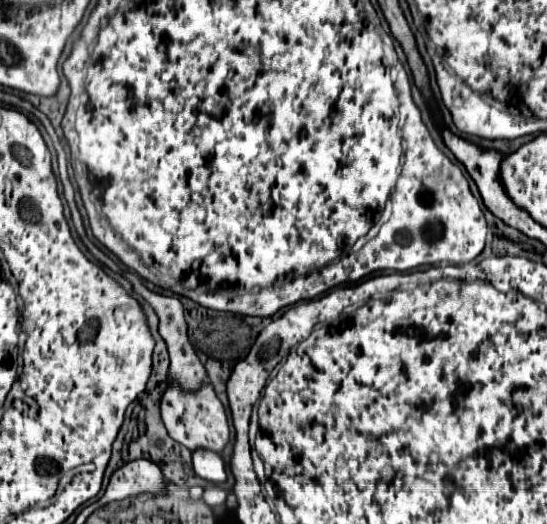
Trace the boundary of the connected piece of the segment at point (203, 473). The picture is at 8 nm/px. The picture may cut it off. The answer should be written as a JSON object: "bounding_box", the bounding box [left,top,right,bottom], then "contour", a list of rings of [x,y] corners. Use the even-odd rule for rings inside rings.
{"bounding_box":[193,448,227,484],"contour":[[[199,448],[193,452],[193,470],[199,478],[215,482],[215,484],[221,484],[227,480],[225,464],[223,464],[221,456],[217,452],[211,452],[211,450]]]}

